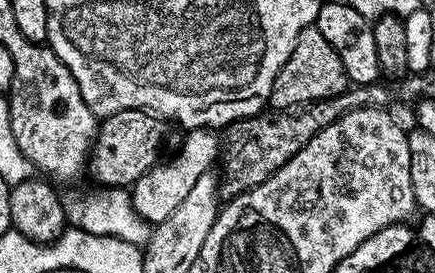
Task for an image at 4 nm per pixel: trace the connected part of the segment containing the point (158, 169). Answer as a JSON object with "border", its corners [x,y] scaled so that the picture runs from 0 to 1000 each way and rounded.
{"border":[[[480,469],[451,473],[428,498],[416,553],[382,608],[377,601],[349,608],[329,645],[320,645],[315,667],[306,670],[301,685],[306,758],[336,813],[359,821],[384,806],[384,791],[393,791],[393,777],[402,777],[402,762],[421,747],[430,703],[448,689],[448,659],[457,659],[457,645],[483,619],[480,593],[497,586],[499,505],[487,491],[492,480]]]}

